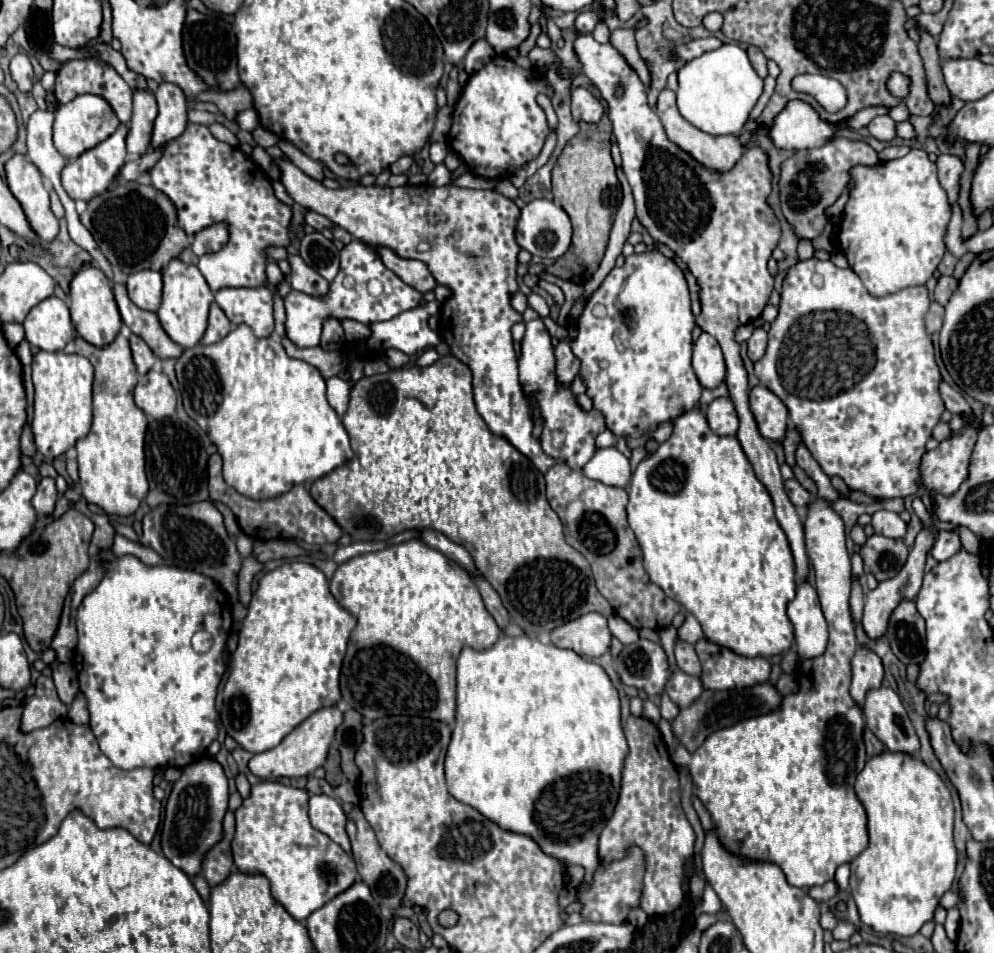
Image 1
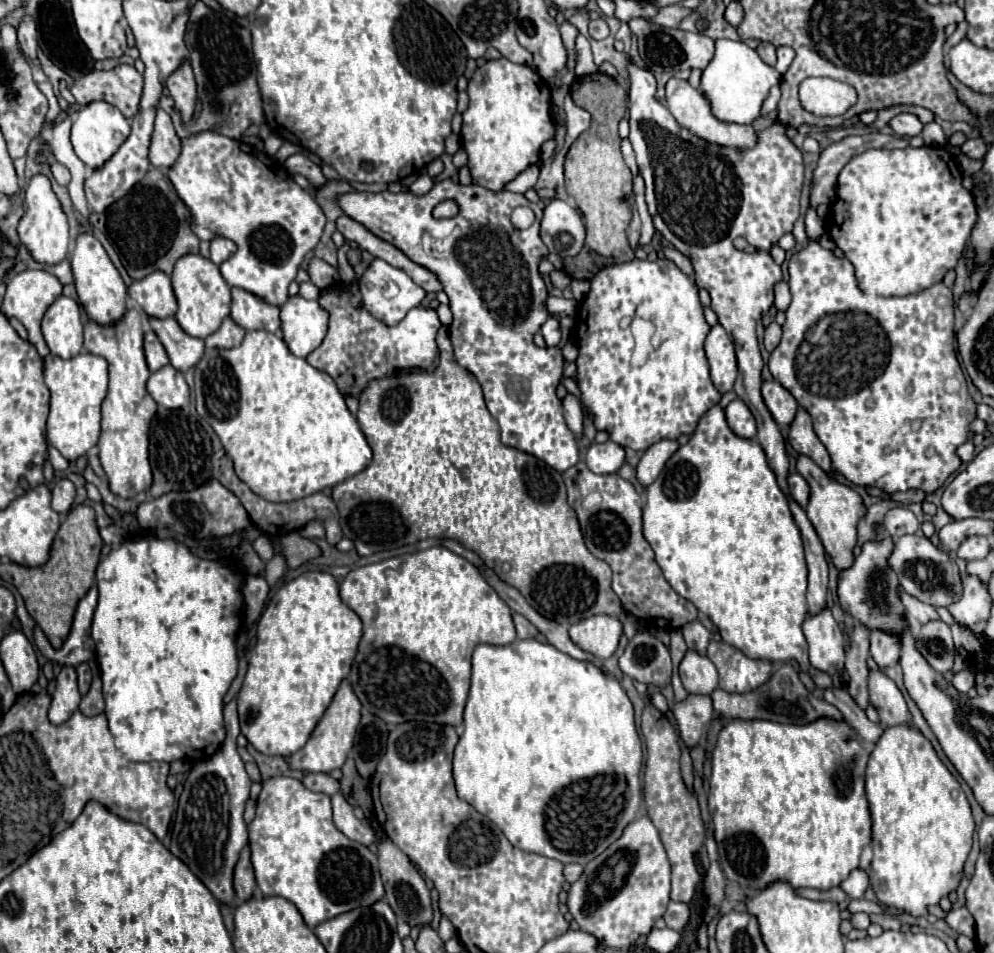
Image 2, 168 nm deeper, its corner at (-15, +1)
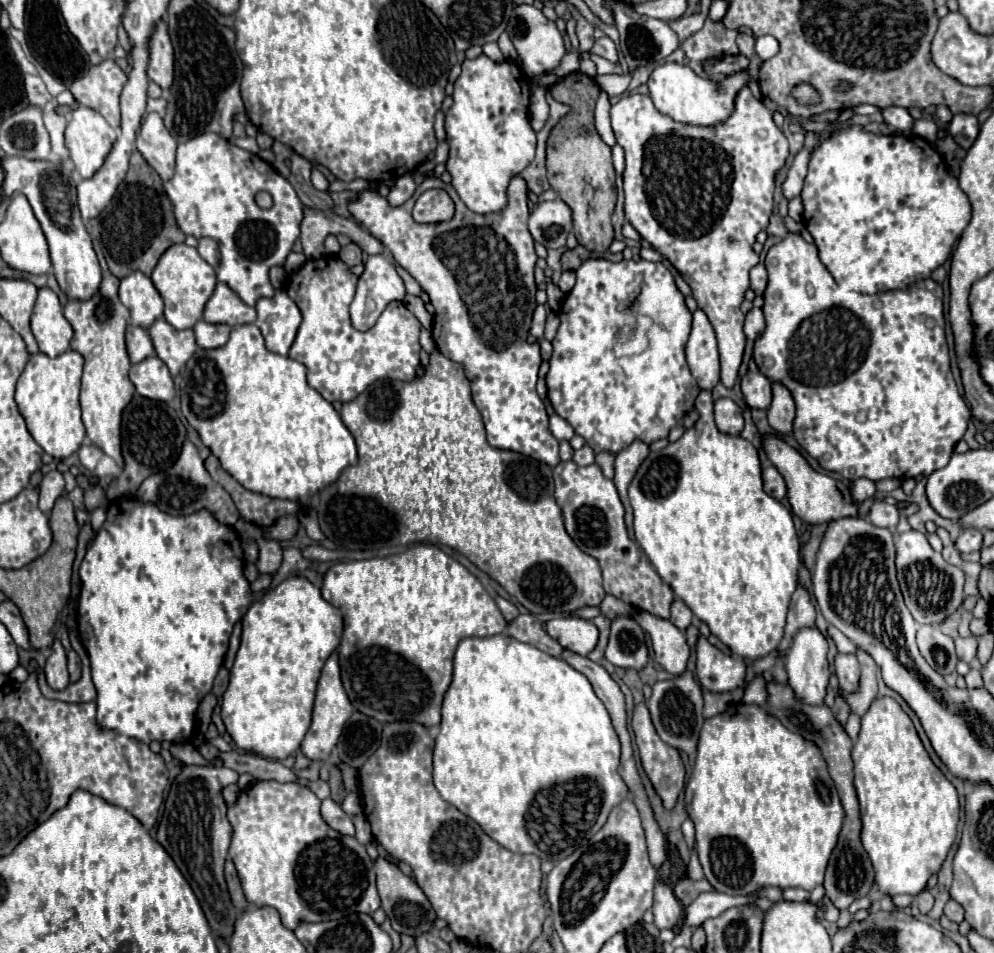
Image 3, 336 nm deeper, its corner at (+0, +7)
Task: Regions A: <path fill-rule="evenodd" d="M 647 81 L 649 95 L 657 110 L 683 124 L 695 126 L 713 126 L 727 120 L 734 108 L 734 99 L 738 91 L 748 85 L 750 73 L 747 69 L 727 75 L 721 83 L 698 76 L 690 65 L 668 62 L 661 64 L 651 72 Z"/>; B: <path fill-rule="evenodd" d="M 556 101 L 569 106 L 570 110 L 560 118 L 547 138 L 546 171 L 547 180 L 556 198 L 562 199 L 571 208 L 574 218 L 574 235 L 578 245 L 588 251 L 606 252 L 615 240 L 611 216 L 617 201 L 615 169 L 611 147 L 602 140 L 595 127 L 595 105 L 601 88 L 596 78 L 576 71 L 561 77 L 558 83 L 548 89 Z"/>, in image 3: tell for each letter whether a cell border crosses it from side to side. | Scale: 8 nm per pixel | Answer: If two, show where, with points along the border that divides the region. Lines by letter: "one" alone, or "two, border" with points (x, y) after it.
A: one
B: one

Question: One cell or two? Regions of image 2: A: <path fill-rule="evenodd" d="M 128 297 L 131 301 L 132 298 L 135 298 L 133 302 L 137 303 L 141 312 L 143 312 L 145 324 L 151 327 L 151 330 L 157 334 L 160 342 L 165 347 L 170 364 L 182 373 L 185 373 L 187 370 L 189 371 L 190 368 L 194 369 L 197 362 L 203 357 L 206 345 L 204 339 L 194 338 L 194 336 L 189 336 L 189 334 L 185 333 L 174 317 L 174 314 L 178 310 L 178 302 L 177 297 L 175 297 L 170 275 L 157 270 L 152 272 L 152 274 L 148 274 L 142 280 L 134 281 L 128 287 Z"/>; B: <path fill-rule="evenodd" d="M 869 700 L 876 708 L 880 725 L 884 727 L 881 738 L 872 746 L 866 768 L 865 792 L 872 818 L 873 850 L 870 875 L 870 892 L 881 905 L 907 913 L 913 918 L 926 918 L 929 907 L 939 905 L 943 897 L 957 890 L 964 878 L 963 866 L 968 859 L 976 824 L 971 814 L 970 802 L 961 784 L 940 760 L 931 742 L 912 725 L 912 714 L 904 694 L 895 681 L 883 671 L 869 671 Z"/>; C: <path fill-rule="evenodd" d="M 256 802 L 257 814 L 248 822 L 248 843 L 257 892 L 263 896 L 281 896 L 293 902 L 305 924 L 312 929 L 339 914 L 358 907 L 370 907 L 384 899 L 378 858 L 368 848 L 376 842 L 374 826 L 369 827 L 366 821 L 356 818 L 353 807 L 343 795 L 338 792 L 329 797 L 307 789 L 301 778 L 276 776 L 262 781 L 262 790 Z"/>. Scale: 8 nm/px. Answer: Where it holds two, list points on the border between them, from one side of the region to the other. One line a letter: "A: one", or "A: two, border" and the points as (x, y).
A: two, border (145, 317), (159, 317), (173, 317)
B: two, border (911, 725), (899, 724), (884, 727)
C: two, border (330, 797), (332, 822), (348, 837), (363, 843), (367, 847)

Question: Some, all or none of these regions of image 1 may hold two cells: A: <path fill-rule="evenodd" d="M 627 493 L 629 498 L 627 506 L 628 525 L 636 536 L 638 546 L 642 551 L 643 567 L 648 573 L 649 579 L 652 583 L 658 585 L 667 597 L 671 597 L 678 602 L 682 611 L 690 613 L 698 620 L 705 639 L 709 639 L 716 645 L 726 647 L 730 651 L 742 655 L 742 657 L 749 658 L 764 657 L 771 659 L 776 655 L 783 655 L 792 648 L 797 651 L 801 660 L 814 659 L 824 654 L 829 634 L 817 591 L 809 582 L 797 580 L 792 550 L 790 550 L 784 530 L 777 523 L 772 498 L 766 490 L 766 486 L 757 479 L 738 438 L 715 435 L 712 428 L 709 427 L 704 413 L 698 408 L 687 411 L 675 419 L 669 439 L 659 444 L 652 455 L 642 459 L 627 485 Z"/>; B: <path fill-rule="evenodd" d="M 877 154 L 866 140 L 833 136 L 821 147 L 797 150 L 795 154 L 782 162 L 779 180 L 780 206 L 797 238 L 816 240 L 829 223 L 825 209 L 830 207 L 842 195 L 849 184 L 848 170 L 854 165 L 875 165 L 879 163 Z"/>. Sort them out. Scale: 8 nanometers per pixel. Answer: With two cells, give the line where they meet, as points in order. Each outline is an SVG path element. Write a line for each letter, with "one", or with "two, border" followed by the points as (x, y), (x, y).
A: two, border (798, 581), (793, 599), (786, 607), (787, 618), (793, 628), (794, 647)
B: one

